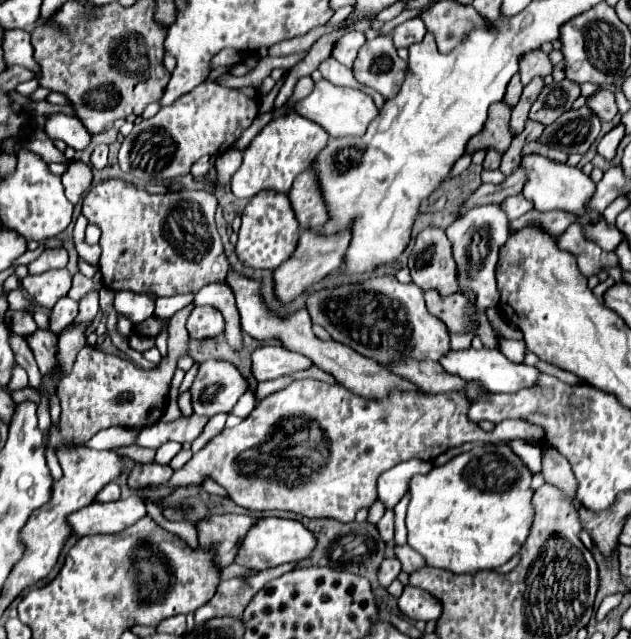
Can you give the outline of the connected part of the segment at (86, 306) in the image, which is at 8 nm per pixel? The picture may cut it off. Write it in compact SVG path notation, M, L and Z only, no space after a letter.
M90 292L89 294L87 294L87 296L84 296L80 300L80 302L79 302L79 315L75 318L74 323L71 324L71 326L68 326L67 328L65 328L62 331L62 333L71 329L74 325L76 325L82 321L94 319L95 316L97 315L97 313L99 312L99 310L100 310L100 307L99 307L99 294L98 294L98 292Z

